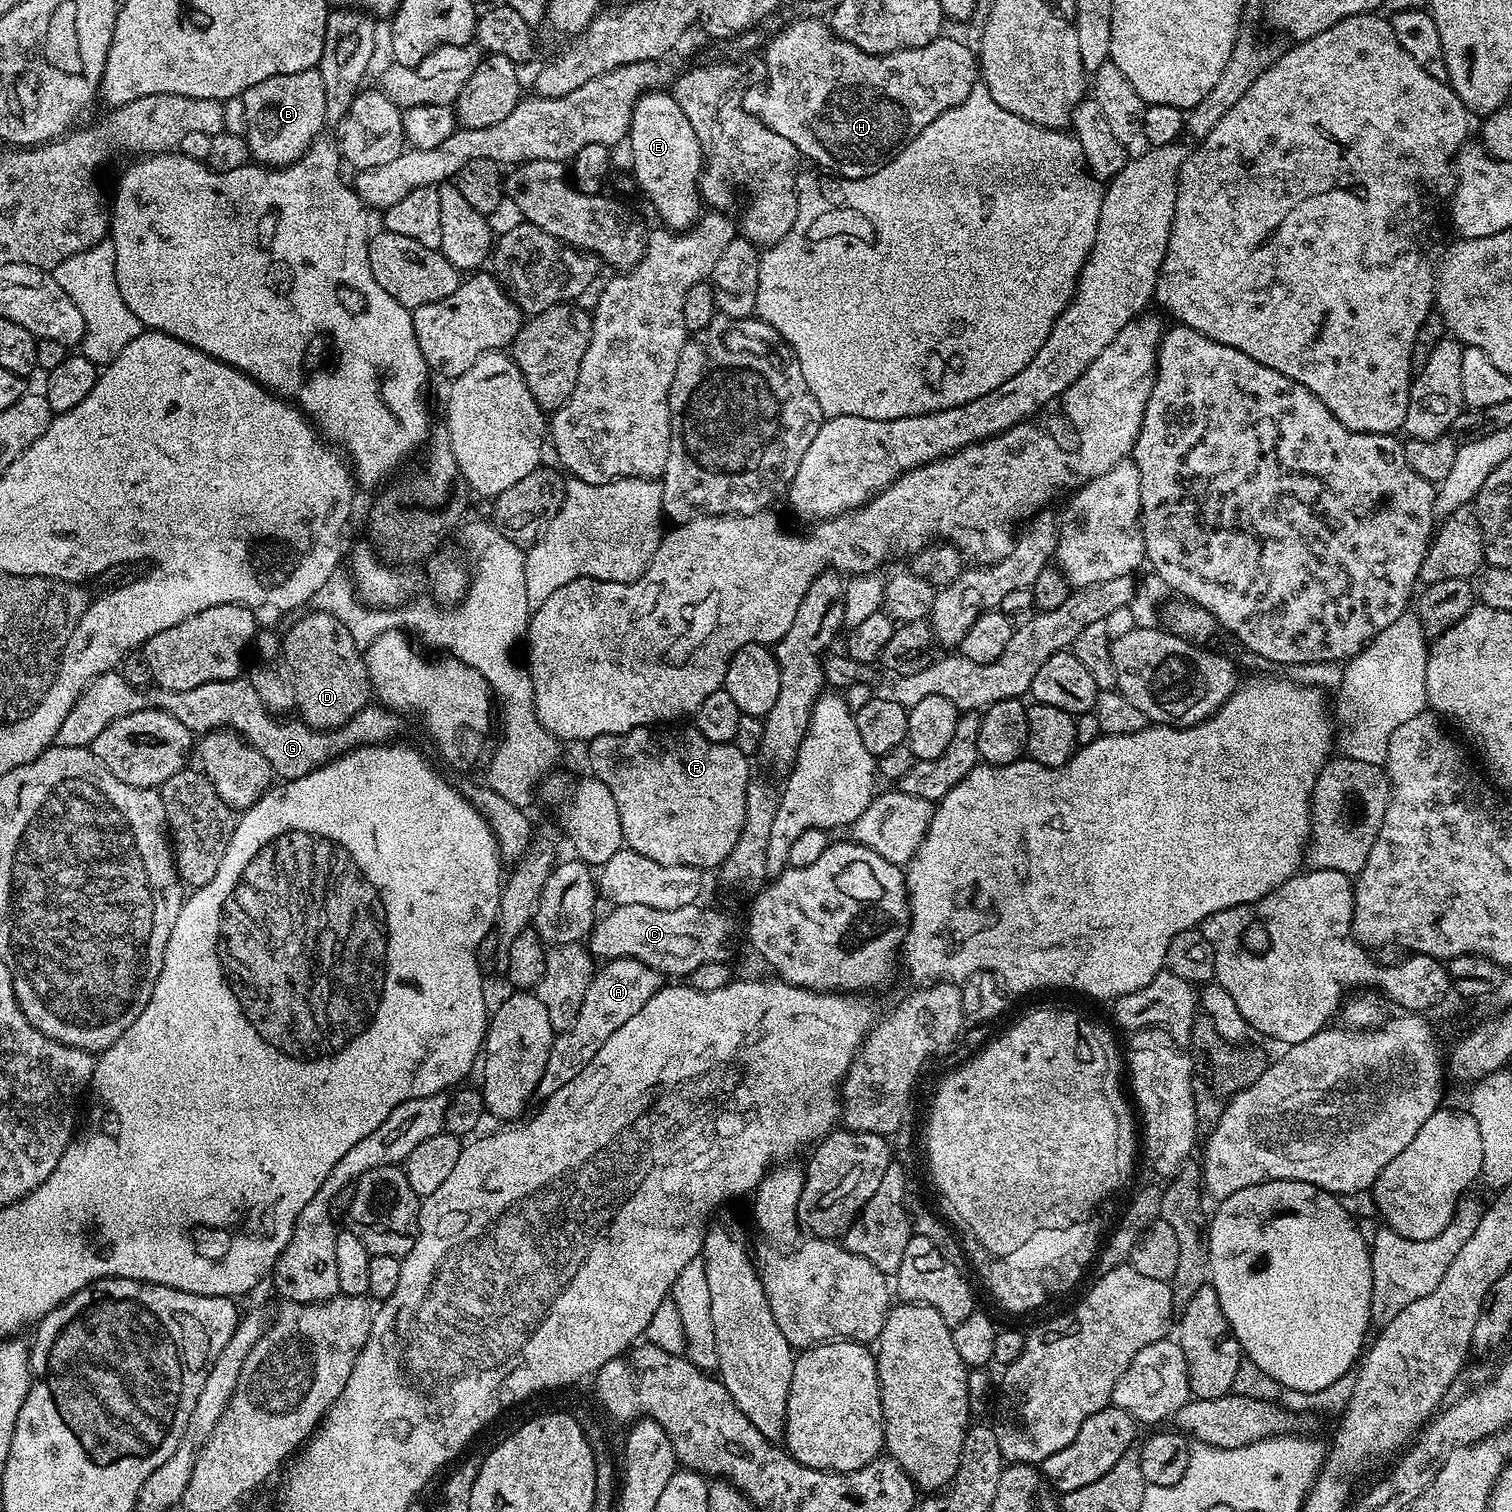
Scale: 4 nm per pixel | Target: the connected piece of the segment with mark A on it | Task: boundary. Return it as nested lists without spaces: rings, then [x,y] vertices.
[[[629,956],[607,961],[603,967],[601,972],[599,969],[593,975],[574,1022],[553,1039],[550,1058],[536,1087],[537,1097],[550,1097],[554,1090],[562,1090],[570,1078],[578,1078],[590,1058],[602,1050],[602,1042],[606,1042],[606,1038],[610,1038],[618,1026],[634,1018],[634,1014],[638,1014],[638,1010],[642,1010],[642,1006],[646,1006],[646,1002],[650,1002],[650,998],[654,998],[654,994],[662,987],[661,973]]]

